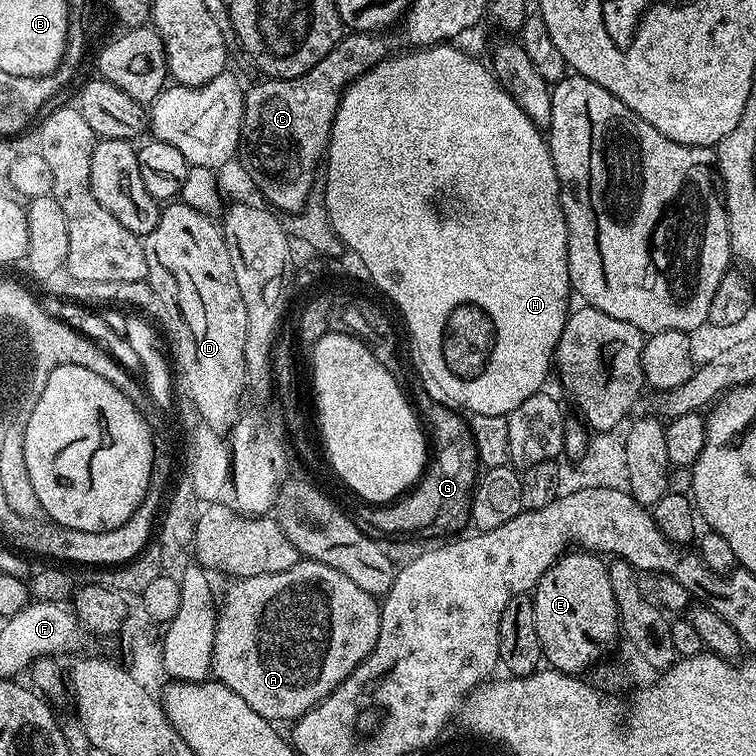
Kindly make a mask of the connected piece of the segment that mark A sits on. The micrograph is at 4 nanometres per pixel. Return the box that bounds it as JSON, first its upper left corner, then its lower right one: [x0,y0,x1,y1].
[211,558,378,720]

